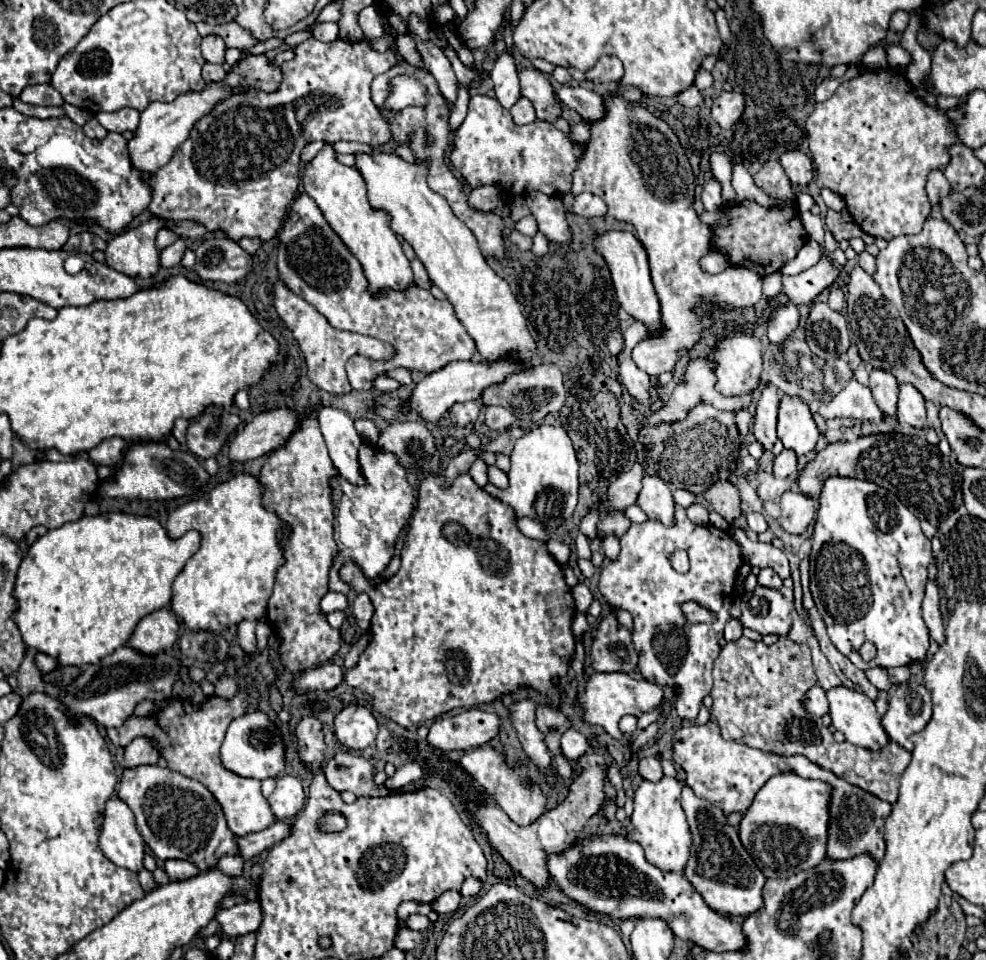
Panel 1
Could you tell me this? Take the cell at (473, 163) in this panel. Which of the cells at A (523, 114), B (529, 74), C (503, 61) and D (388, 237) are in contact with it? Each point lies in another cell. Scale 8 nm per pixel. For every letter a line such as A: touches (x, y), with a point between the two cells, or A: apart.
A: touches (519, 124)
B: touches (544, 119)
C: touches (499, 103)
D: apart

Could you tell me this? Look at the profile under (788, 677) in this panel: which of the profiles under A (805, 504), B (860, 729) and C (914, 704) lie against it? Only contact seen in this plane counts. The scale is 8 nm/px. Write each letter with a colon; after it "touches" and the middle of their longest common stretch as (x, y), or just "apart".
A: apart
B: touches (865, 747)
C: touches (901, 745)

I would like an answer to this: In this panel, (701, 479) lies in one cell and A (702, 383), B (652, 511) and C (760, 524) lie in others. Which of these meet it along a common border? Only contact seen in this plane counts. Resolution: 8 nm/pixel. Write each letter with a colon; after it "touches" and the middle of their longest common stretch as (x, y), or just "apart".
A: touches (690, 409)
B: touches (665, 482)
C: apart

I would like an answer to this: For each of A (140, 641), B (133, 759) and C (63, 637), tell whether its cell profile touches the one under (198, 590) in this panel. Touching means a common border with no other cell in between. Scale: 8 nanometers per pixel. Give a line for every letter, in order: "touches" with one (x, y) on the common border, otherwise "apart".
A: touches (175, 615)
B: apart
C: touches (188, 560)

